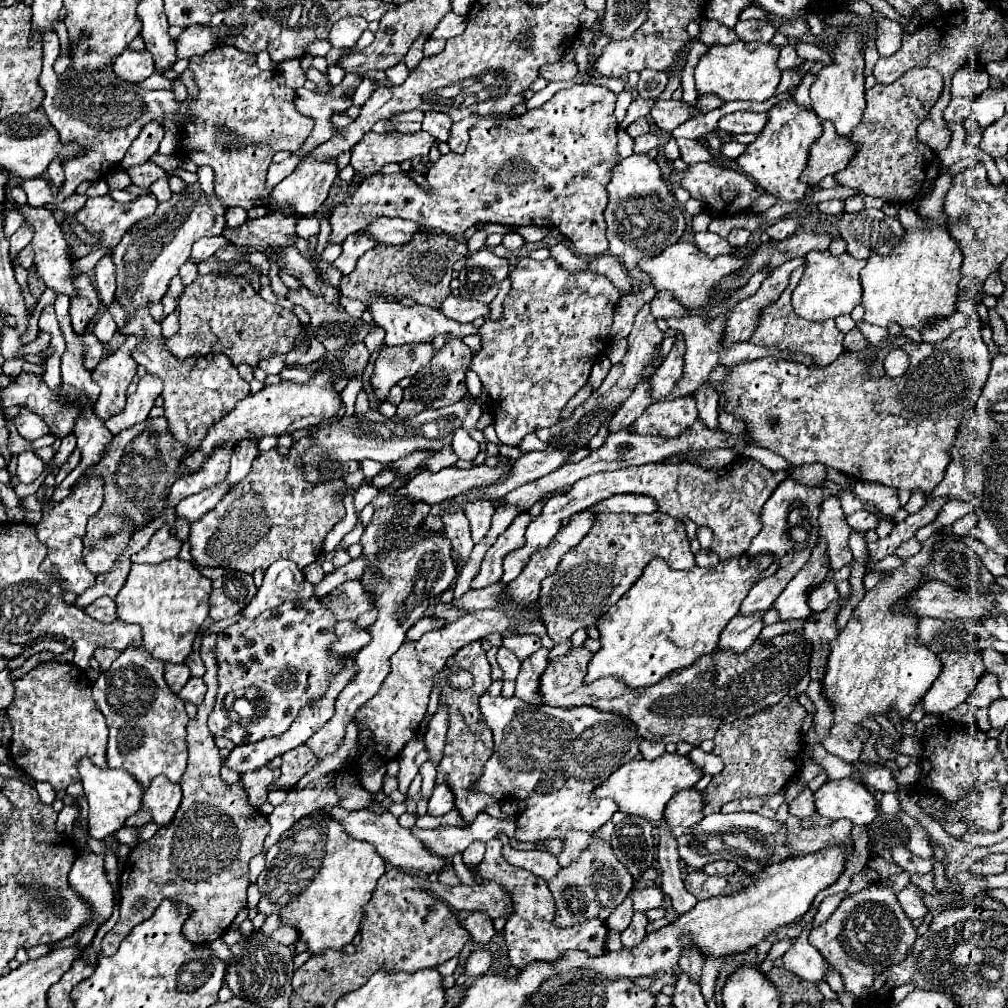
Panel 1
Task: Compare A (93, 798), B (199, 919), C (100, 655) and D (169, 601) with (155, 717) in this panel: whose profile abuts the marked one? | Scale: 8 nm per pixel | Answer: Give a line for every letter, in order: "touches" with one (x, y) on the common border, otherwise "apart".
A: touches (130, 773)
B: touches (187, 750)
C: touches (112, 662)
D: touches (152, 655)

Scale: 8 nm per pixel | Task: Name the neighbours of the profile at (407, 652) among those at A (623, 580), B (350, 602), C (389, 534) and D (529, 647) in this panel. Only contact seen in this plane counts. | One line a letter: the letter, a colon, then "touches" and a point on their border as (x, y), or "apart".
A: touches (548, 633)
B: apart
C: touches (382, 680)
D: touches (522, 634)

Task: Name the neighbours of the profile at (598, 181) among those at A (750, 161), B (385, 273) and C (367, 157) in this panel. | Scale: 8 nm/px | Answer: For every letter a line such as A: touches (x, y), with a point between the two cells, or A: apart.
A: apart
B: touches (443, 233)
C: touches (371, 175)

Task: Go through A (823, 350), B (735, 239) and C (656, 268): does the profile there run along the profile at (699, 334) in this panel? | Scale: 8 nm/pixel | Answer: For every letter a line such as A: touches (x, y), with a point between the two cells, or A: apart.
A: touches (784, 350)
B: apart
C: touches (705, 308)

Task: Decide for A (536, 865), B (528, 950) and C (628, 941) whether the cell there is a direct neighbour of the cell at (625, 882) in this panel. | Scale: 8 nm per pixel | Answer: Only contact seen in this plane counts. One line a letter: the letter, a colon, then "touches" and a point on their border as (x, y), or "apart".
A: touches (555, 875)
B: touches (571, 925)
C: apart

